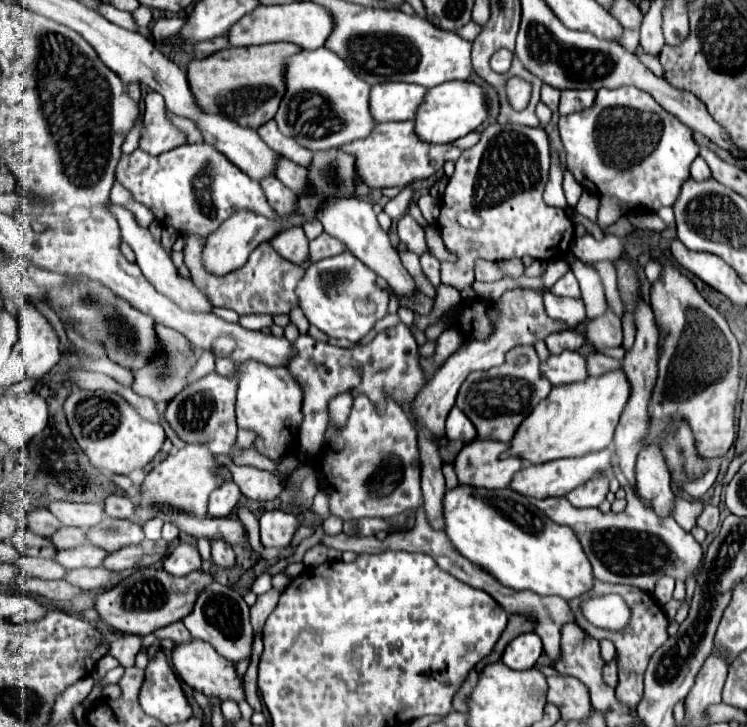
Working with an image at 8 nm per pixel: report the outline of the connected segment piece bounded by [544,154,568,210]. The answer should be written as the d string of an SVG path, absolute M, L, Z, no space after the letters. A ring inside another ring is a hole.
M554 154L554 158L552 158L552 166L550 166L550 180L548 180L548 184L546 184L544 196L546 196L546 202L548 202L550 206L568 210L566 196L564 196L564 190L562 190L562 172L560 172L556 160L558 160L558 156Z

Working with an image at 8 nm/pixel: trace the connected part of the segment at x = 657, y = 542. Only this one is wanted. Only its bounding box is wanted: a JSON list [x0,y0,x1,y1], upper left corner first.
[530,465,702,592]

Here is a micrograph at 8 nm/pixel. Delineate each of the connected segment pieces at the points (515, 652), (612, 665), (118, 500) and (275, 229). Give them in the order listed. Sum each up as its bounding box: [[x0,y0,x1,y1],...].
[[502,632,542,670],[602,660,618,688],[104,496,138,518],[204,210,288,274]]

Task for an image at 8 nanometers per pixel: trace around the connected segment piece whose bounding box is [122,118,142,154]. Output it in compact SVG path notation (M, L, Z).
M138 118L132 126L132 130L126 134L126 140L122 144L122 154L130 154L132 150L138 148L138 142L140 142L140 128L142 128L142 118Z

